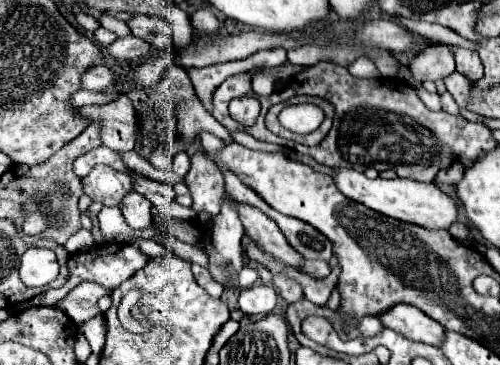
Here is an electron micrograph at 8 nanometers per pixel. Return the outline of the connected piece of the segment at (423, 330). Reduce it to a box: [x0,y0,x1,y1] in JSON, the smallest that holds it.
[380,304,444,346]

